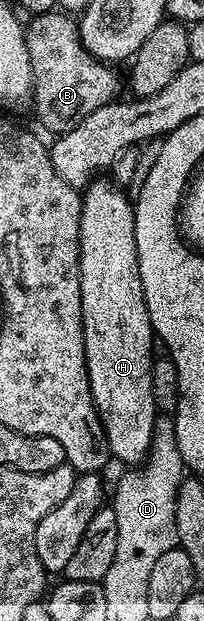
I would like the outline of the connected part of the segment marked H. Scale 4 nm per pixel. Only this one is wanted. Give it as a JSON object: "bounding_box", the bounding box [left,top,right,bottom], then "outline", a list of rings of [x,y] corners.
{"bounding_box":[80,179,160,467],"outline":[[[95,179],[86,186],[82,193],[80,215],[80,307],[86,370],[94,406],[98,408],[98,417],[102,420],[108,439],[111,458],[115,462],[123,461],[126,467],[138,467],[146,460],[152,443],[154,424],[160,415],[156,399],[152,395],[152,367],[156,360],[153,339],[156,334],[150,322],[140,279],[134,206],[131,198],[113,180],[102,180]]]}

